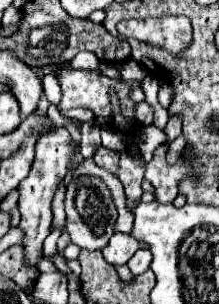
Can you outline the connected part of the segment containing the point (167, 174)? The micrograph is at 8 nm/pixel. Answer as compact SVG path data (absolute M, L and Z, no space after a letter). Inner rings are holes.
M159 146L153 154L153 160L147 164L145 178L155 186L157 200L161 204L171 204L177 196L177 184L181 178L193 174L193 166L189 162L177 160L177 164L169 166L165 162L167 146Z

